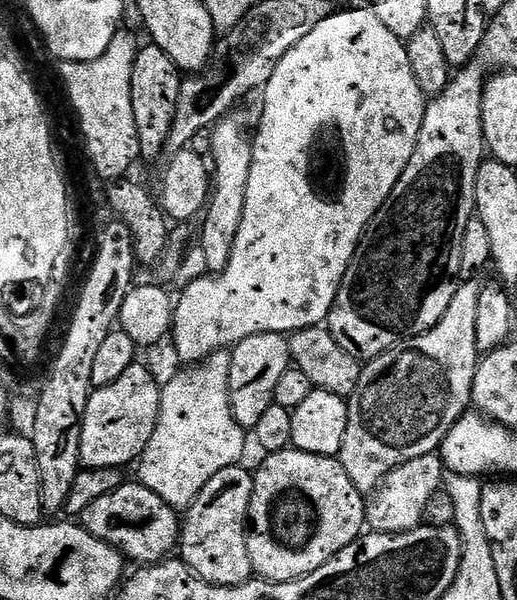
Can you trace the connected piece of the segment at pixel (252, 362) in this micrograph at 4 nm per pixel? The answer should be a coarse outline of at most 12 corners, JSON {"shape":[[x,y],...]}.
{"shape":[[281,333],[230,350],[231,410],[245,431],[269,411],[292,368]]}

